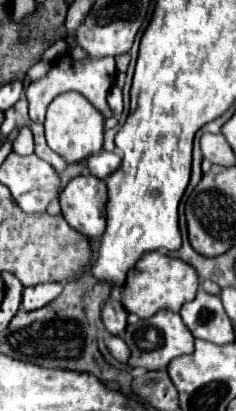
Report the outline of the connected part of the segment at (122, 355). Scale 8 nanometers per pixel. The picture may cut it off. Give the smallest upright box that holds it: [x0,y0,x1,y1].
[106,335,128,363]

